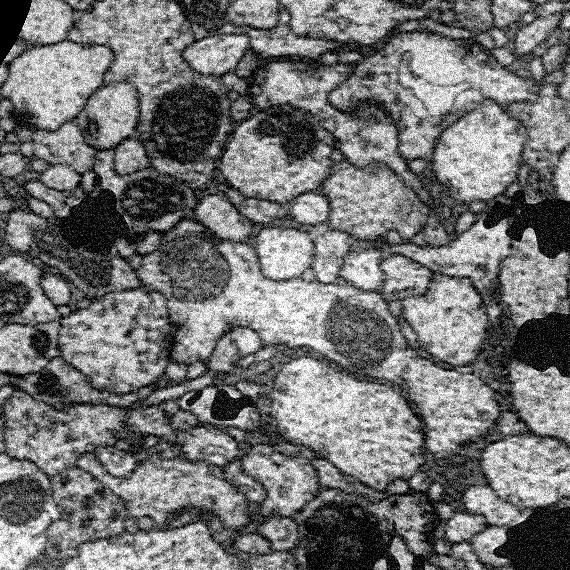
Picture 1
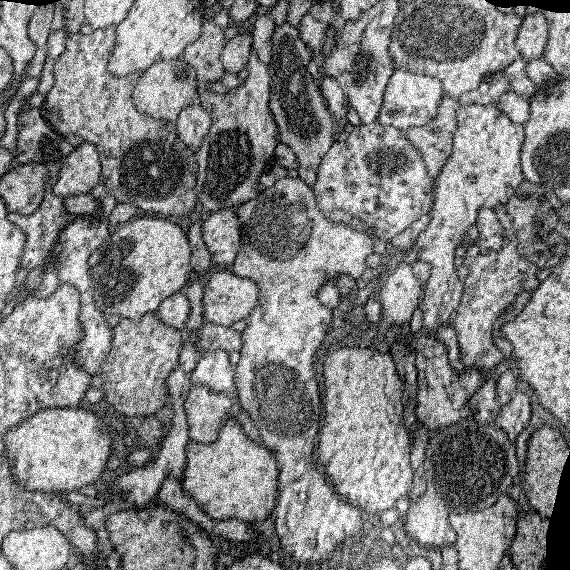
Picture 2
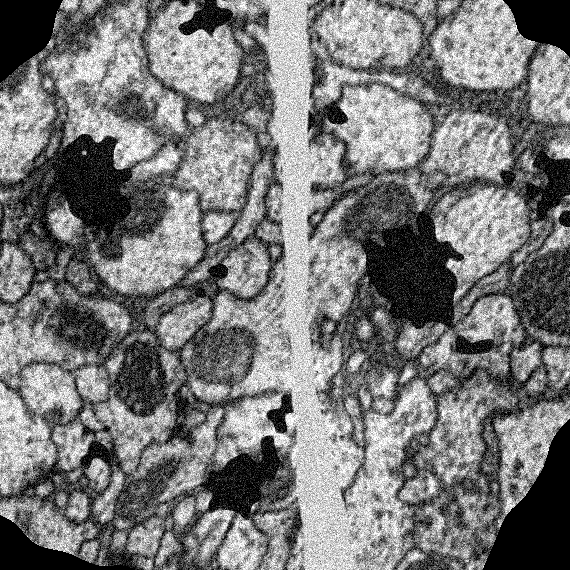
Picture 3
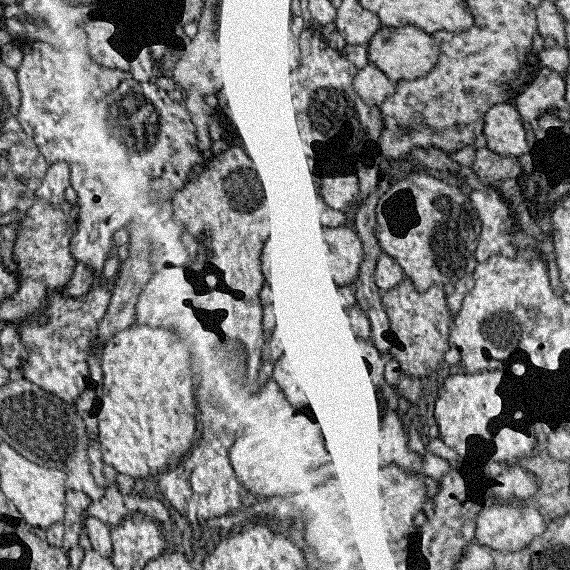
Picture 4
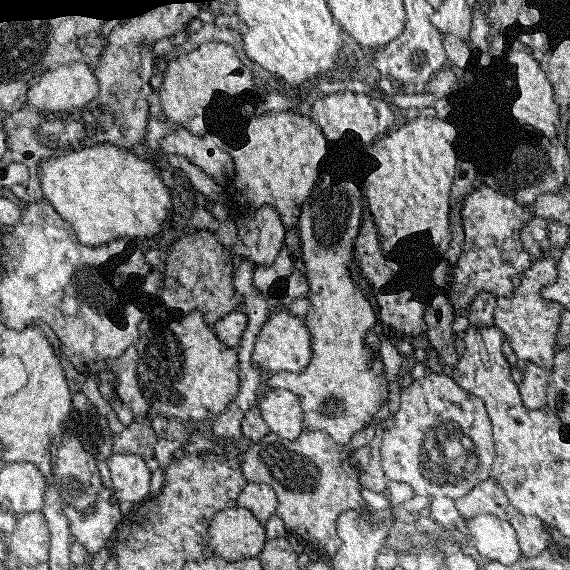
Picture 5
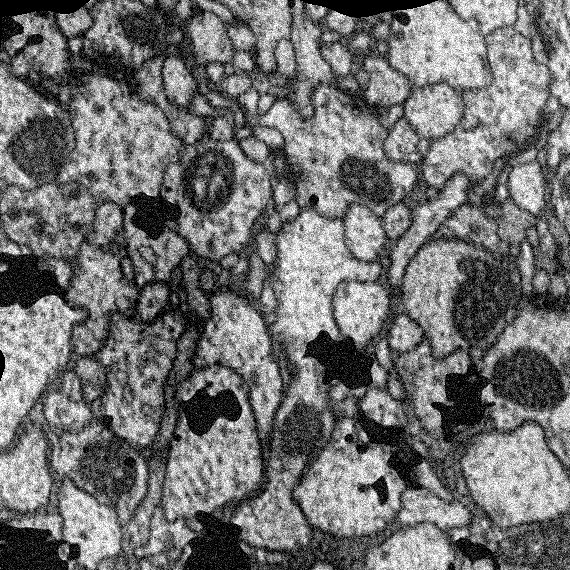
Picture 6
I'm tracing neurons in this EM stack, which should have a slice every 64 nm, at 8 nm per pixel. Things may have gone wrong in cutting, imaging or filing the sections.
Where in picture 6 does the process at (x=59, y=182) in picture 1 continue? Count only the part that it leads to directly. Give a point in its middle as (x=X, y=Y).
(x=340, y=60)

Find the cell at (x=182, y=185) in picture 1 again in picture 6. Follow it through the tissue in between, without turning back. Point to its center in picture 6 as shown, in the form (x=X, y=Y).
(x=337, y=158)

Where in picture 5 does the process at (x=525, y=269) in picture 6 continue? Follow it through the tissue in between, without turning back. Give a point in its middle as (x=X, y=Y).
(x=123, y=413)

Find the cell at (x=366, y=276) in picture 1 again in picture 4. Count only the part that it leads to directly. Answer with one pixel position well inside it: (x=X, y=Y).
(x=354, y=323)

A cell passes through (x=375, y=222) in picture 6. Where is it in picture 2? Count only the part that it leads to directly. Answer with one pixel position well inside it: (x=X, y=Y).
(x=221, y=232)

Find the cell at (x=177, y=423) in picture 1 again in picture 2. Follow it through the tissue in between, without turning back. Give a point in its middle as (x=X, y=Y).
(x=422, y=272)

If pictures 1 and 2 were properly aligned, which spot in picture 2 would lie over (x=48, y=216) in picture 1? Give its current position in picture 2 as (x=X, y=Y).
(x=271, y=67)

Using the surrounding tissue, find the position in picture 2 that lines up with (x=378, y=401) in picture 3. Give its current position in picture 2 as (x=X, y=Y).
(x=412, y=269)

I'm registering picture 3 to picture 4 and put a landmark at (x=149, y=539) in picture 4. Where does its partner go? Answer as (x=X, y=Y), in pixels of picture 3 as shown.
(x=551, y=141)

